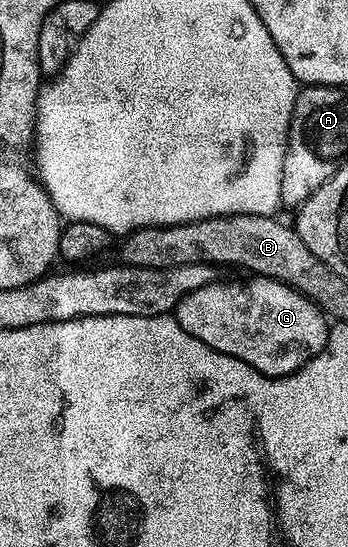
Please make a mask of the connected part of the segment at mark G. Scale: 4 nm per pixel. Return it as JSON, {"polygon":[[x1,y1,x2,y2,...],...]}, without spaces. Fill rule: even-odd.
{"polygon":[[248,277,248,282,222,282,216,280,189,292,177,303,173,316,189,336,197,336,209,348,225,352,237,360,245,360,257,372,270,378,284,378,286,374,301,369,310,358,317,356,325,348,329,329,328,315,315,302,304,297,298,290,272,278]]}

